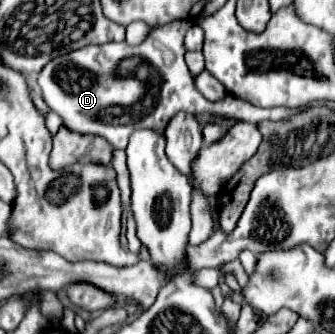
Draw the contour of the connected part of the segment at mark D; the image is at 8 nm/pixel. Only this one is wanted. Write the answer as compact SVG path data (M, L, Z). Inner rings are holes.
M179 20L179 22L171 22L167 26L159 26L155 30L151 30L147 34L147 38L137 44L137 46L129 46L127 42L109 42L109 44L101 44L101 46L85 46L79 50L73 50L71 54L63 54L51 62L47 62L47 66L43 66L43 70L39 72L39 86L43 92L43 100L47 102L47 106L51 110L55 110L61 118L63 124L75 132L81 134L95 134L95 136L103 136L113 148L127 148L129 136L135 130L155 130L155 132L163 132L167 128L167 122L177 114L177 112L187 112L187 114L211 114L215 118L231 118L231 120L245 120L245 122L261 122L261 120L283 120L289 118L293 114L303 112L303 108L257 108L251 106L249 102L243 102L241 98L235 98L233 94L225 94L225 98L221 98L219 102L211 102L207 98L203 98L203 94L199 94L199 90L193 84L193 76L183 60L185 54L185 46L183 46L183 38L185 32L189 30L191 22L187 20Z

